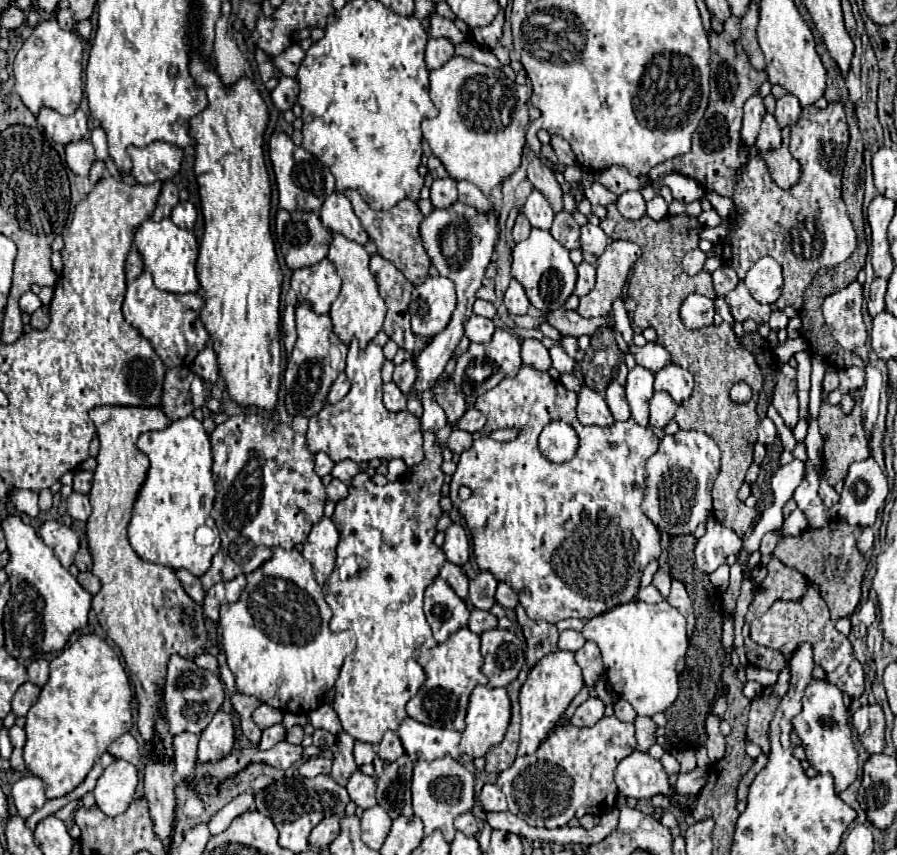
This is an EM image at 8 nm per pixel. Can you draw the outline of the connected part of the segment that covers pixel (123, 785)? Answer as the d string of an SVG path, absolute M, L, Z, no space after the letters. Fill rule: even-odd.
M115 760L109 764L97 780L93 790L95 802L107 816L119 816L135 800L135 790L139 784L137 768L125 760Z

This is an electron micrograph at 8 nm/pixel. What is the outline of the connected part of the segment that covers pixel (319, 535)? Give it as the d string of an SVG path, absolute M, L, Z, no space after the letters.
M323 518L311 528L311 534L303 546L303 558L313 566L317 584L323 586L335 568L335 548L339 544L339 532L329 518Z

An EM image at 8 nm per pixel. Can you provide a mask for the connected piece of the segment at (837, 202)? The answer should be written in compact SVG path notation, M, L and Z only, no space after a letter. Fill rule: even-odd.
M829 102L825 110L807 106L797 124L791 126L791 154L801 160L801 180L793 188L777 188L761 158L753 158L743 166L733 194L739 220L735 220L735 228L731 228L723 240L723 262L731 266L741 280L737 288L725 296L735 322L751 318L761 324L769 320L773 310L783 310L785 306L799 310L803 292L807 284L815 280L817 272L835 268L853 254L857 244L855 230L841 200L841 172L847 146L849 130L843 104ZM763 256L771 256L783 266L785 288L781 298L773 304L759 304L751 298L743 282L747 270Z

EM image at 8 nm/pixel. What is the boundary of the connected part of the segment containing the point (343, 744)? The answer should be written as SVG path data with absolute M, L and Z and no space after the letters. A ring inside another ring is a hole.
M345 732L339 734L337 740L339 740L339 750L335 752L335 758L333 758L331 778L337 784L347 786L347 780L351 778L351 772L357 772L357 764L353 760L353 744L355 744L355 740Z

